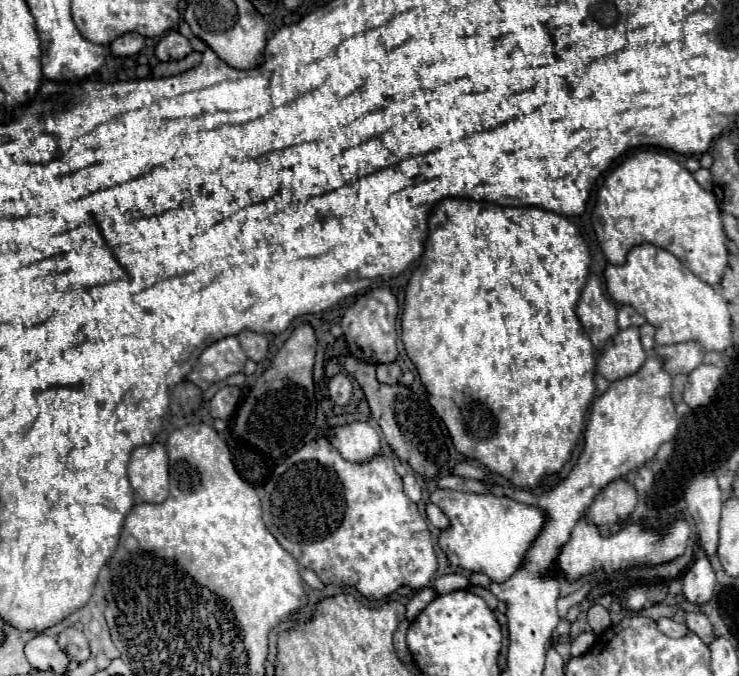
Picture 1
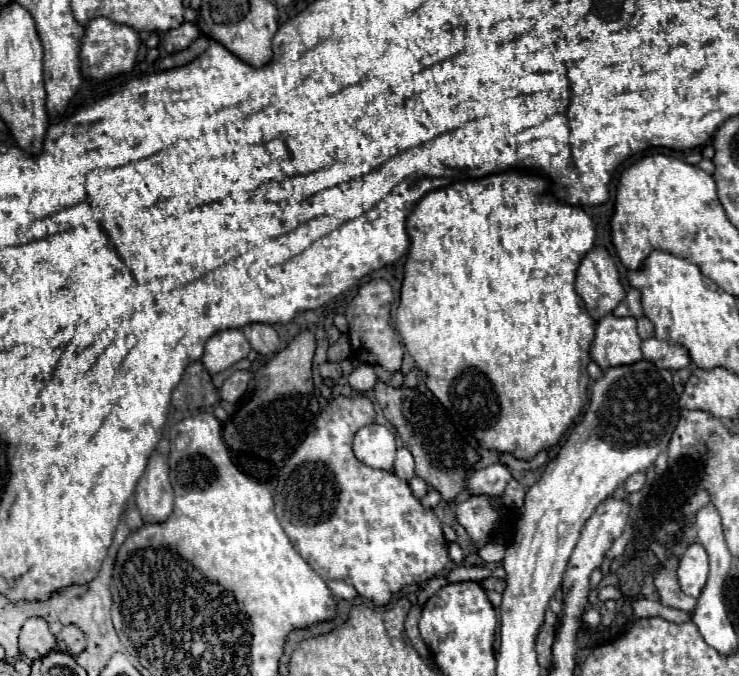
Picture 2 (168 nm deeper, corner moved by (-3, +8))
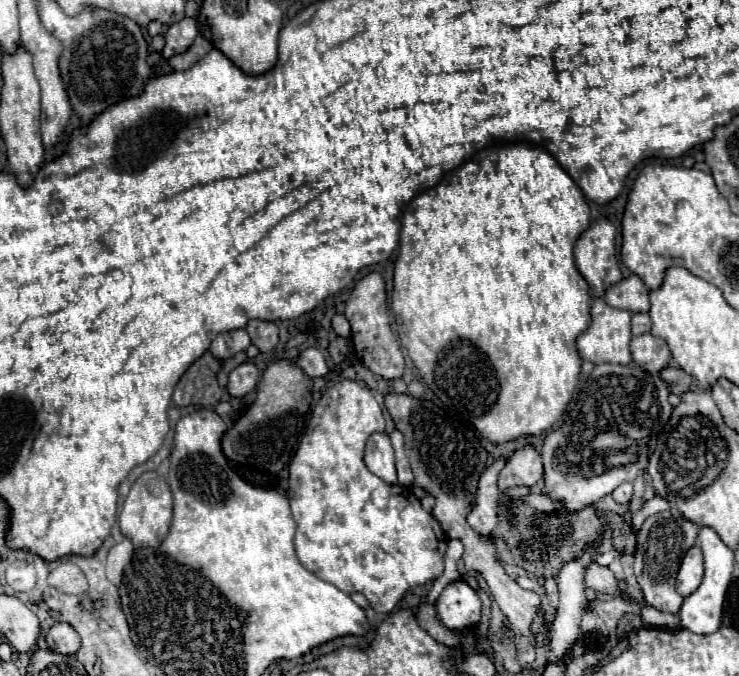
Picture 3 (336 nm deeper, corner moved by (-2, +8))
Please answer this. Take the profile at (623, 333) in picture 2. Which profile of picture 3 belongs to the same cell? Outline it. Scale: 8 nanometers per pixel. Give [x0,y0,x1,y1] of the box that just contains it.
[577,298,631,364]

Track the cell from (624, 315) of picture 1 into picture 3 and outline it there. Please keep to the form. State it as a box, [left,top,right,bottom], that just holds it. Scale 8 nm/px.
[605,274,649,312]

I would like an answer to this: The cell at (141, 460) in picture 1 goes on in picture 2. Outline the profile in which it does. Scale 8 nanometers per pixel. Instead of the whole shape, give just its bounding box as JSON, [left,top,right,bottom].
[136,452,174,522]

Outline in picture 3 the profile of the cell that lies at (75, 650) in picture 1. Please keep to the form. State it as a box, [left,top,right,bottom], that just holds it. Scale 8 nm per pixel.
[45,624,81,654]

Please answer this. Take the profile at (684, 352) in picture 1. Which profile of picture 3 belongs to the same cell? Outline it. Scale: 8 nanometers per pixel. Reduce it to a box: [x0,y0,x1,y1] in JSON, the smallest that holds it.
[631,334,671,374]

